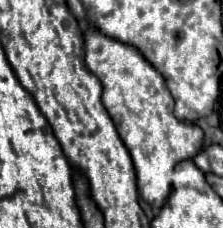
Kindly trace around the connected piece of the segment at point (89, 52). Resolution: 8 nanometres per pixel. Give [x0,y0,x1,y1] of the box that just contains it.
[85,28,203,210]

